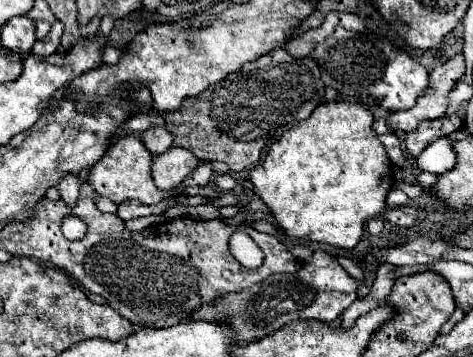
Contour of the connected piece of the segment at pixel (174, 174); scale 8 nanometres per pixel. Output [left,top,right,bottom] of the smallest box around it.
[153,147,199,189]

